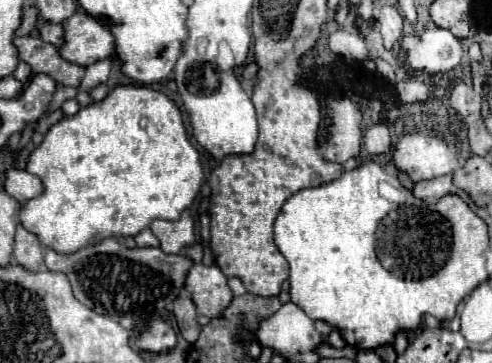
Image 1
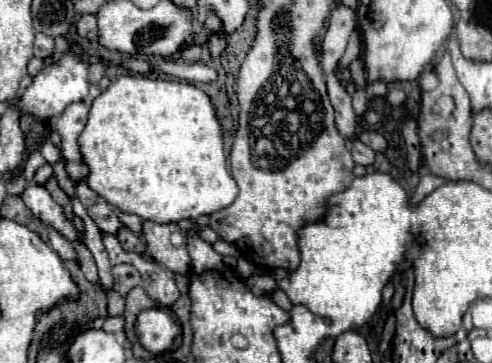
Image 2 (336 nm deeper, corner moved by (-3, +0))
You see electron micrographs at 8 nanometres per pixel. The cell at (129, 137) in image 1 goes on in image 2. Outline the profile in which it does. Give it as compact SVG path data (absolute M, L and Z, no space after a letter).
M120 75L106 91L100 93L100 97L96 97L92 101L88 123L86 123L78 143L80 143L80 151L82 151L82 157L84 157L84 163L90 167L90 175L88 175L88 181L86 181L88 187L92 191L96 191L98 195L102 195L106 201L110 201L120 211L136 213L142 219L148 219L148 221L154 221L154 223L178 223L180 219L198 219L200 215L212 215L214 211L220 211L220 209L228 207L238 195L238 185L236 185L234 177L228 173L228 169L226 169L224 129L222 129L222 125L220 125L220 121L216 117L216 109L210 103L208 93L204 93L202 89L198 89L192 83L162 81L162 79L142 77L142 75Z

